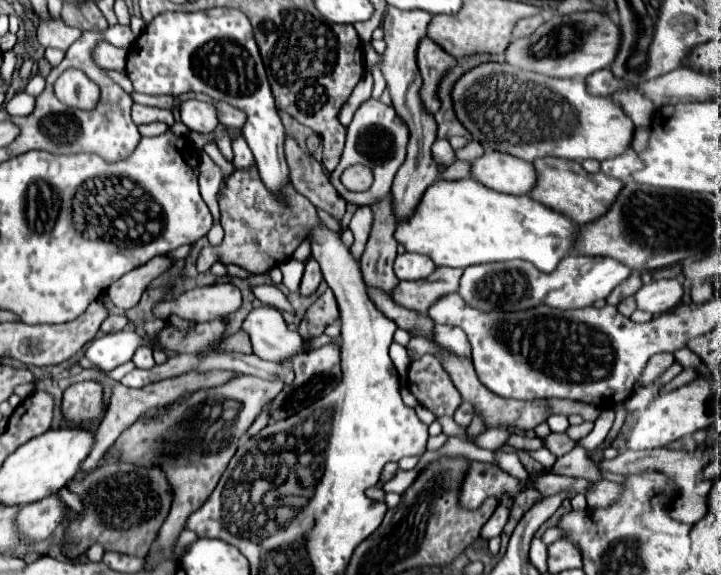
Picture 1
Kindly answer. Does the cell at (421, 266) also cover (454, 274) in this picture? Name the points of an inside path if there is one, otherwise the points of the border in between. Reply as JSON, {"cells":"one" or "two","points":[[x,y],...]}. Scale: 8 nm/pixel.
{"cells":"two","points":[[401,281],[414,281],[421,280],[422,278],[427,278],[432,272],[434,272],[437,266]]}

